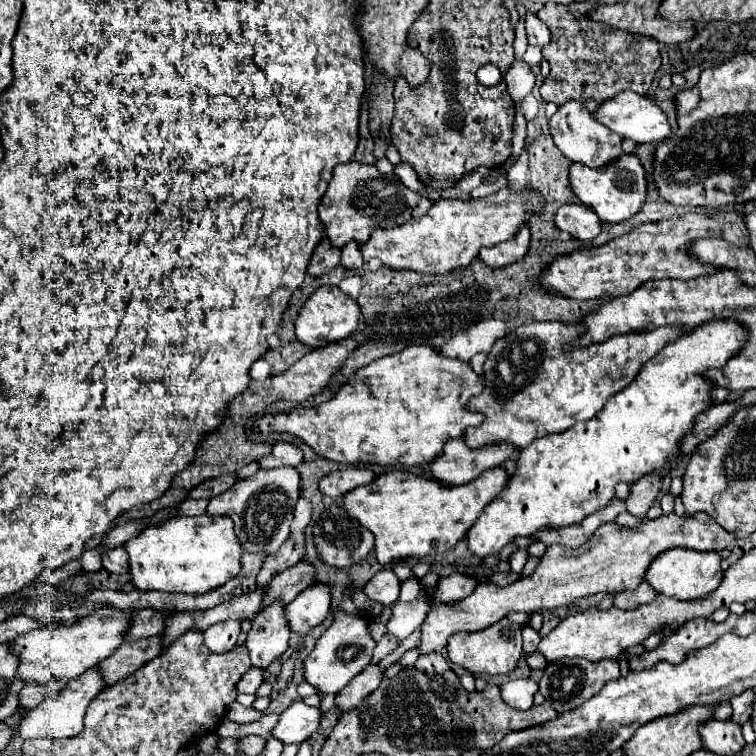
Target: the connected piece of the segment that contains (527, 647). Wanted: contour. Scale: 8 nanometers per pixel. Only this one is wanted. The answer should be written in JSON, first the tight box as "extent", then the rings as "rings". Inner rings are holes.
{"extent":[521,624,541,654],"rings":[[[528,624],[522,627],[521,635],[523,639],[523,650],[526,654],[532,654],[536,651],[537,645],[541,641],[541,637],[538,632]]]}

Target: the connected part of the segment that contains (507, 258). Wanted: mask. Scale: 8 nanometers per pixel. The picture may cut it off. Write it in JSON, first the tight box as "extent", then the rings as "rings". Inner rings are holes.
{"extent":[479,222,531,268],"rings":[[[525,222],[525,224],[521,224],[521,230],[513,238],[509,238],[507,242],[501,242],[501,244],[489,246],[489,248],[481,248],[479,258],[485,264],[489,264],[491,268],[501,268],[501,266],[513,264],[527,254],[529,240],[531,240],[529,224]]]}

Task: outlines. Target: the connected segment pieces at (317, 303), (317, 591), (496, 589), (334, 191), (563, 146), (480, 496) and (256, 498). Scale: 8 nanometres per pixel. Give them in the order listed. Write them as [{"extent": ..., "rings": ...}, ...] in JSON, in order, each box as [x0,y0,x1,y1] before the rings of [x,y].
[{"extent":[295,286,361,348],"rings":[[[321,286],[301,306],[299,316],[295,320],[295,336],[305,346],[323,348],[327,344],[335,344],[349,338],[359,326],[359,316],[361,316],[359,304],[353,298],[343,294],[337,286]]]},{"extent":[285,584,331,636],"rings":[[[315,584],[305,588],[293,602],[285,606],[285,618],[291,632],[305,636],[309,630],[319,626],[331,610],[329,586]]]},{"extent":[417,512,733,654],"rings":[[[697,512],[693,516],[667,514],[655,520],[643,520],[635,528],[625,528],[615,522],[603,524],[593,538],[573,550],[567,546],[549,546],[539,562],[539,566],[529,576],[521,576],[513,584],[495,586],[491,582],[481,582],[463,600],[457,602],[431,602],[431,608],[421,624],[421,644],[417,646],[421,654],[439,652],[445,648],[447,638],[455,632],[479,632],[491,624],[505,618],[509,612],[539,612],[557,606],[567,606],[577,598],[585,598],[597,592],[621,592],[633,590],[643,582],[645,570],[653,558],[669,548],[693,548],[707,552],[721,552],[727,548],[727,542],[733,540],[733,534],[723,530],[709,514]]]},{"extent":[319,160,419,248],"rings":[[[351,160],[333,170],[329,188],[319,202],[319,218],[325,236],[335,248],[343,248],[351,240],[365,244],[375,228],[393,228],[411,220],[411,210],[417,200],[419,194],[411,192],[407,186],[401,186],[401,182],[393,180],[393,176],[381,174],[375,166]]]},{"extent":[549,102,623,168],"rings":[[[565,102],[559,106],[557,114],[549,120],[551,136],[555,140],[555,146],[571,160],[571,162],[581,162],[589,168],[601,168],[613,160],[617,160],[623,154],[621,148],[621,136],[613,134],[613,130],[605,130],[603,124],[599,124],[593,114],[581,106],[581,102]]]},{"extent":[343,468,509,566],"rings":[[[503,468],[485,470],[475,482],[463,486],[443,486],[427,476],[389,470],[345,494],[343,508],[375,536],[375,558],[387,566],[397,560],[435,556],[453,548],[475,524],[483,508],[505,488],[507,480],[509,476]]]},{"extent":[209,466,299,556],"rings":[[[291,466],[257,470],[253,476],[235,482],[229,490],[209,500],[209,516],[229,516],[235,524],[235,534],[243,546],[243,552],[273,556],[281,544],[289,538],[289,526],[293,520],[295,502],[299,498],[299,472]]]}]

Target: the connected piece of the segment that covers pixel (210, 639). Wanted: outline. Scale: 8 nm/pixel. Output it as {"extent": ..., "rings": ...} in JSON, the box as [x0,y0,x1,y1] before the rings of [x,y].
{"extent":[203,620,239,654],"rings":[[[225,620],[225,622],[219,622],[219,624],[213,624],[209,626],[205,632],[203,632],[203,642],[205,646],[215,652],[215,654],[223,654],[223,652],[229,652],[231,648],[235,648],[237,644],[237,638],[239,638],[239,622],[233,622],[233,620]]]}

